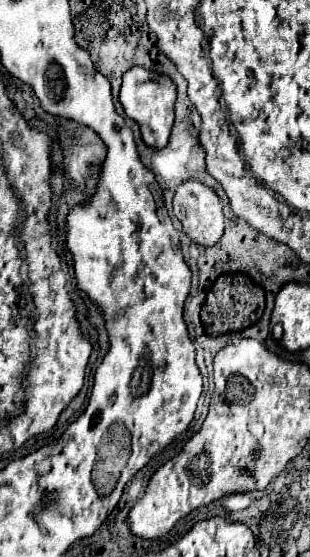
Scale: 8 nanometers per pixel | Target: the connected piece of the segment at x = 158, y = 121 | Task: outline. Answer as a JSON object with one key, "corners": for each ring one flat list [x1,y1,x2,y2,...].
{"corners":[[139,66,125,72,119,100,121,100,121,106,123,106,125,114,141,126,141,136,143,136,143,142,147,146,151,146,151,148,165,148,167,146,171,126,173,126,173,120,175,120,175,114,173,114,175,96,177,96,175,84,167,76,159,76,151,70,139,68]]}

